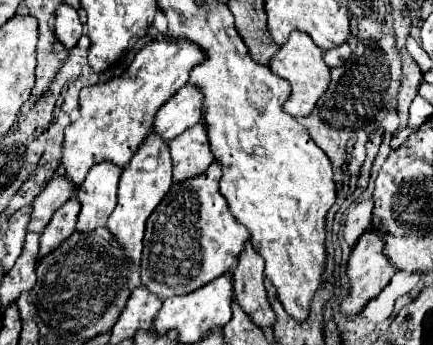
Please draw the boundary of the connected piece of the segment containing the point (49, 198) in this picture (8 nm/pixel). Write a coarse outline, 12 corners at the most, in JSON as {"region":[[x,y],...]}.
{"region":[[61,173],[33,203],[29,231],[41,233],[53,213],[77,193]]}

